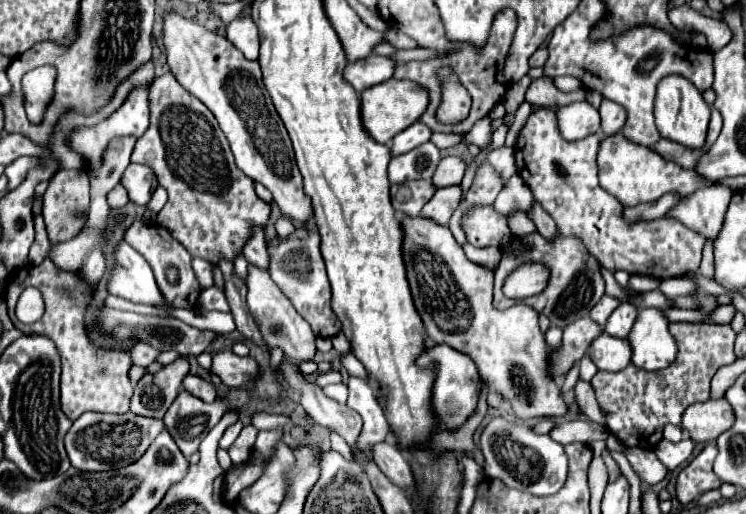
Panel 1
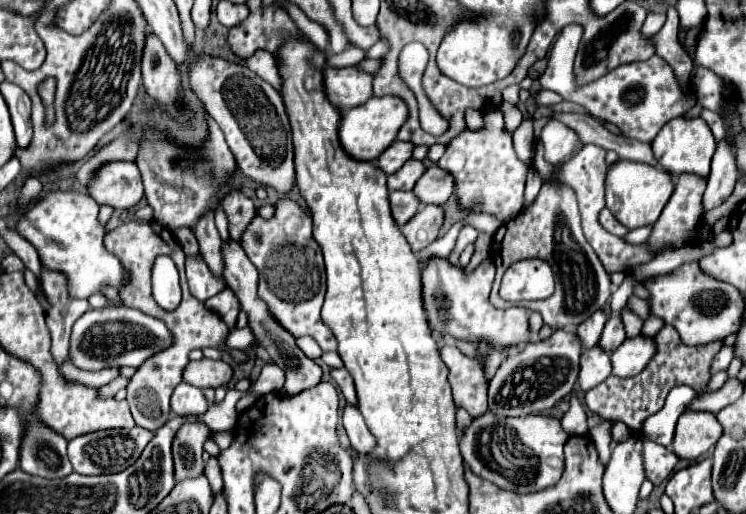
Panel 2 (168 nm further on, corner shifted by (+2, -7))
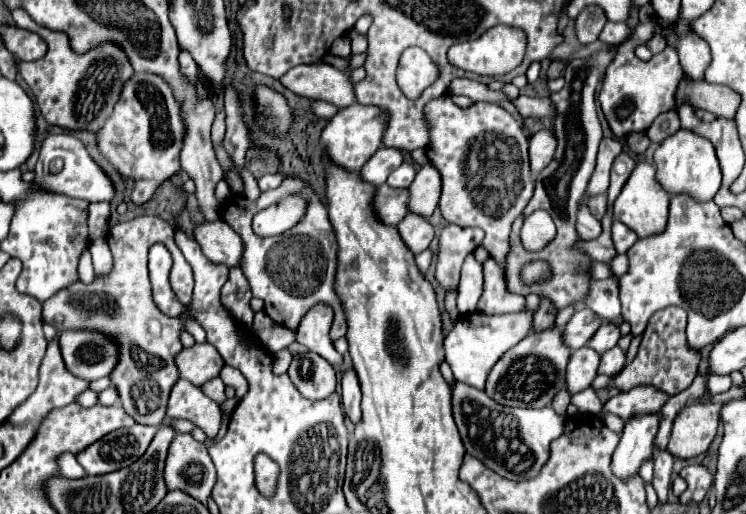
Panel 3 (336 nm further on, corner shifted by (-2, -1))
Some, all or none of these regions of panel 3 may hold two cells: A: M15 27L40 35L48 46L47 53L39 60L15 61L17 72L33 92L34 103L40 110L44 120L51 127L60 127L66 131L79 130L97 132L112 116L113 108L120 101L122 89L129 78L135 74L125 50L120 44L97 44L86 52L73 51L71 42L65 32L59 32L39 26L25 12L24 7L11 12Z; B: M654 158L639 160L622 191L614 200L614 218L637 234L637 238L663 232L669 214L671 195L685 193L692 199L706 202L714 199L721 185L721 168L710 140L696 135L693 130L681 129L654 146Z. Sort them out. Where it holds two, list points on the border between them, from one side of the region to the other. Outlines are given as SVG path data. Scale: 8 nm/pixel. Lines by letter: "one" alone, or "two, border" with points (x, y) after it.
A: one
B: two, border (650, 161), (655, 165), (656, 179), (671, 194)

